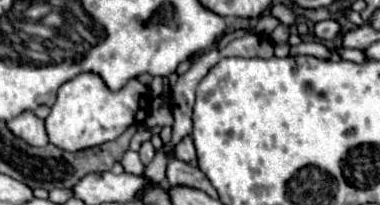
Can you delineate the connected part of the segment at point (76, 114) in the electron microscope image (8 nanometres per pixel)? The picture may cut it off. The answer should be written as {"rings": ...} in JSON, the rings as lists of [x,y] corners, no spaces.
{"rings":[[[86,72],[64,82],[56,92],[56,102],[44,120],[46,132],[52,144],[66,152],[92,148],[118,138],[130,124],[142,124],[148,116],[150,88],[132,78],[124,88],[112,92],[106,88],[100,76]]]}

